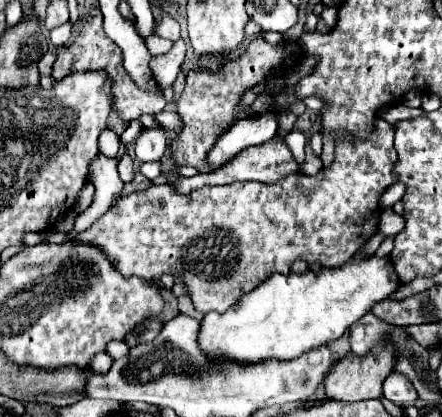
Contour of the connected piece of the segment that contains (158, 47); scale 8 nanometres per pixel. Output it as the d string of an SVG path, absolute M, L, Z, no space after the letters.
M147 38L145 44L147 44L147 48L149 48L149 52L153 56L167 54L171 50L171 46L173 46L173 42L171 40L165 40L165 38Z

